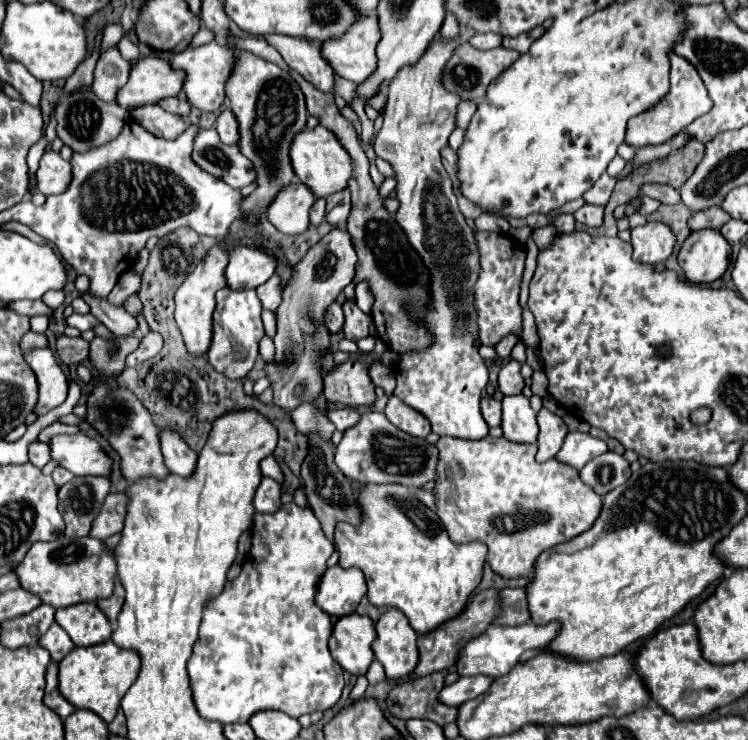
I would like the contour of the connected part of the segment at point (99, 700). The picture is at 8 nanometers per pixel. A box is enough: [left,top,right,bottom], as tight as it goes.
[58,640,138,724]

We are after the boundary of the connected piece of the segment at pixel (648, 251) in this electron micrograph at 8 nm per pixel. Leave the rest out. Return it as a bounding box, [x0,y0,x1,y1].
[632,222,674,264]

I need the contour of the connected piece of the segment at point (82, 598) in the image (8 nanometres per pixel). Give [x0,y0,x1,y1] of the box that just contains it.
[14,538,116,608]

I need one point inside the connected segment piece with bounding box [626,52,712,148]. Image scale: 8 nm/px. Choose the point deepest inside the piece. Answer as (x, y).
(687, 99)

